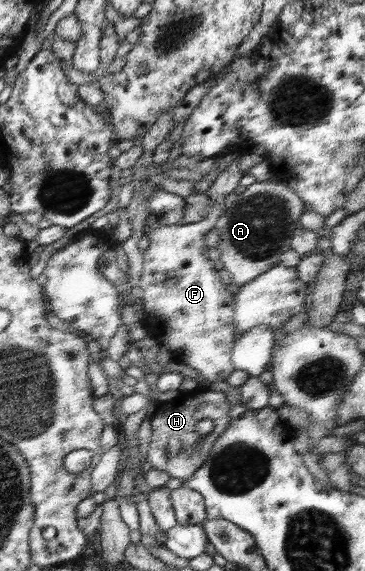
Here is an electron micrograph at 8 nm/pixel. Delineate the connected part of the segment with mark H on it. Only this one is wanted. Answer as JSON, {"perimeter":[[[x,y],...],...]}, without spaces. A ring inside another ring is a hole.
{"perimeter":[[[200,388],[186,394],[177,393],[163,398],[157,411],[151,416],[152,437],[146,460],[152,469],[162,470],[173,478],[189,478],[199,470],[209,458],[209,453],[227,425],[229,425],[230,402],[224,392]],[[204,419],[214,423],[213,431],[207,436],[197,433],[197,424]],[[195,446],[199,449],[195,451]]]}

